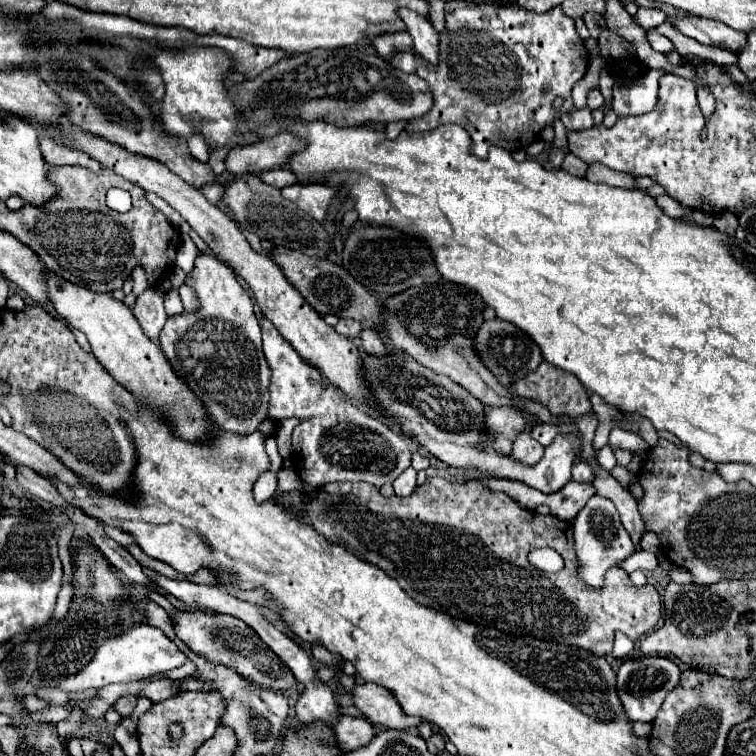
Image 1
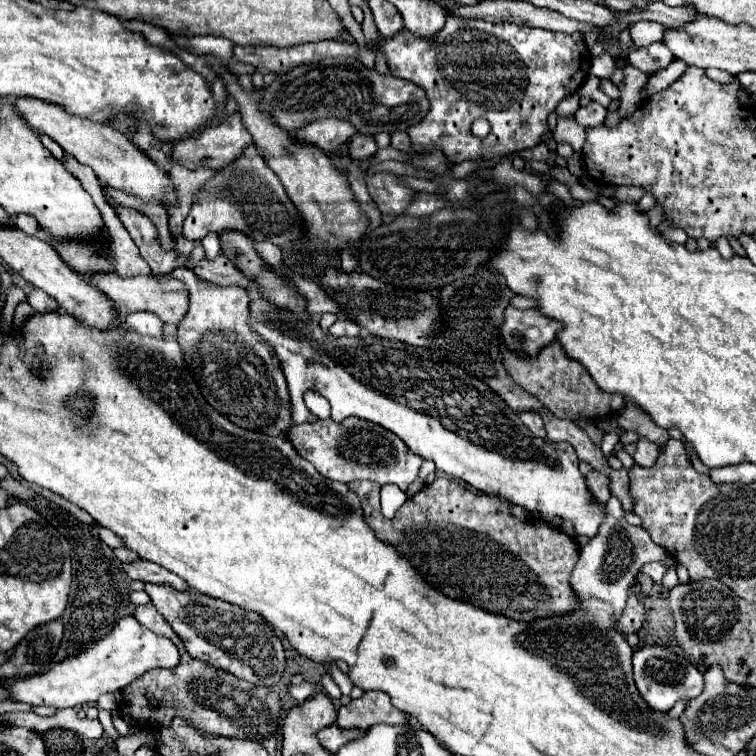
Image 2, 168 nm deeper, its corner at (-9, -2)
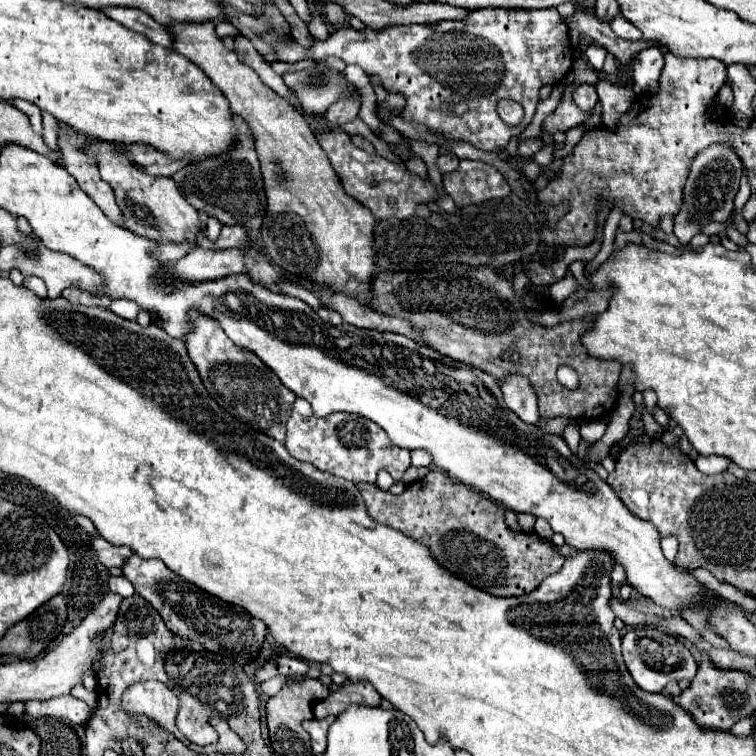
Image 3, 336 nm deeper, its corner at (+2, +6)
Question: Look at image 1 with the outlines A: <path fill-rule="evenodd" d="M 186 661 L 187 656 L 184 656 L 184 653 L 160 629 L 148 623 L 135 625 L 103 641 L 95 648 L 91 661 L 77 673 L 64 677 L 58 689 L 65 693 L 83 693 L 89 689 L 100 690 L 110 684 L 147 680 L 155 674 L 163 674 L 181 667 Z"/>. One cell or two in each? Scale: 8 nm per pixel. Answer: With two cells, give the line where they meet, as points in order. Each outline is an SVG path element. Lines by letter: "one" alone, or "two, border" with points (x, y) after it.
A: one

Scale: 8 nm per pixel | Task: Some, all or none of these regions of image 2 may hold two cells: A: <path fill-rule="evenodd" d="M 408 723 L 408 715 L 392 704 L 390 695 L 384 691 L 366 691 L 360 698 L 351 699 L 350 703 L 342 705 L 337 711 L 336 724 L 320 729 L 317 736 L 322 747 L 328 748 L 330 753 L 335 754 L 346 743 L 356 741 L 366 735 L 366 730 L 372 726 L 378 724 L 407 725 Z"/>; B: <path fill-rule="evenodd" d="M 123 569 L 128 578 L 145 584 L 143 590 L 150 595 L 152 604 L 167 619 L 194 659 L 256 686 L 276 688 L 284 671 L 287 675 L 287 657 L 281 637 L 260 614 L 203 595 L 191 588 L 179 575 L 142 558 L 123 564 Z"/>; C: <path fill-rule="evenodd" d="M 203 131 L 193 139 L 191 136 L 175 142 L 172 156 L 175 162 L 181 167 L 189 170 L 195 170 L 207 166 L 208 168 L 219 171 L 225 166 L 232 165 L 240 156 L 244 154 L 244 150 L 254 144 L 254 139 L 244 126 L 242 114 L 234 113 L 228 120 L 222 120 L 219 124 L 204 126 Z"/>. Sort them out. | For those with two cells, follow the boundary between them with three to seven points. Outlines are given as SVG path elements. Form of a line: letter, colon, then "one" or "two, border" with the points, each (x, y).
A: two, border (334, 724), (344, 728), (355, 727), (365, 730)
B: two, border (144, 583), (168, 584), (180, 591), (191, 589)
C: one

